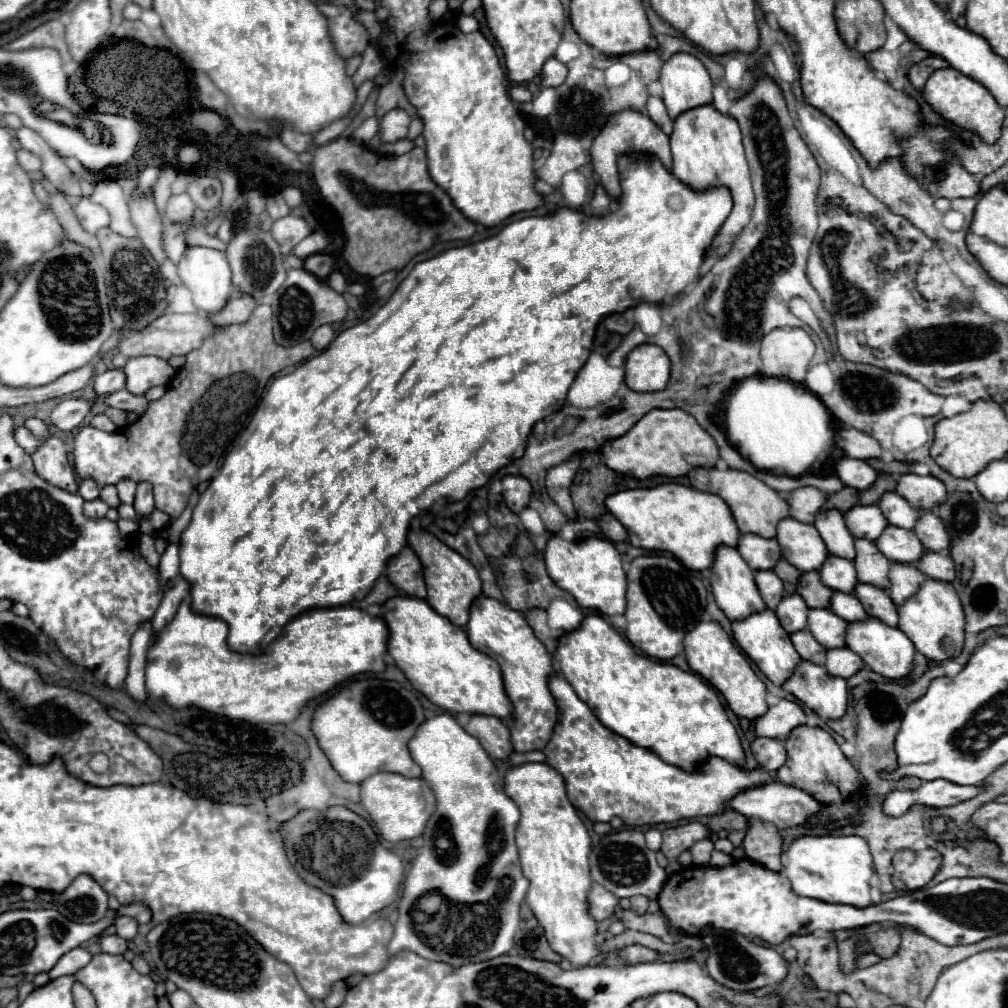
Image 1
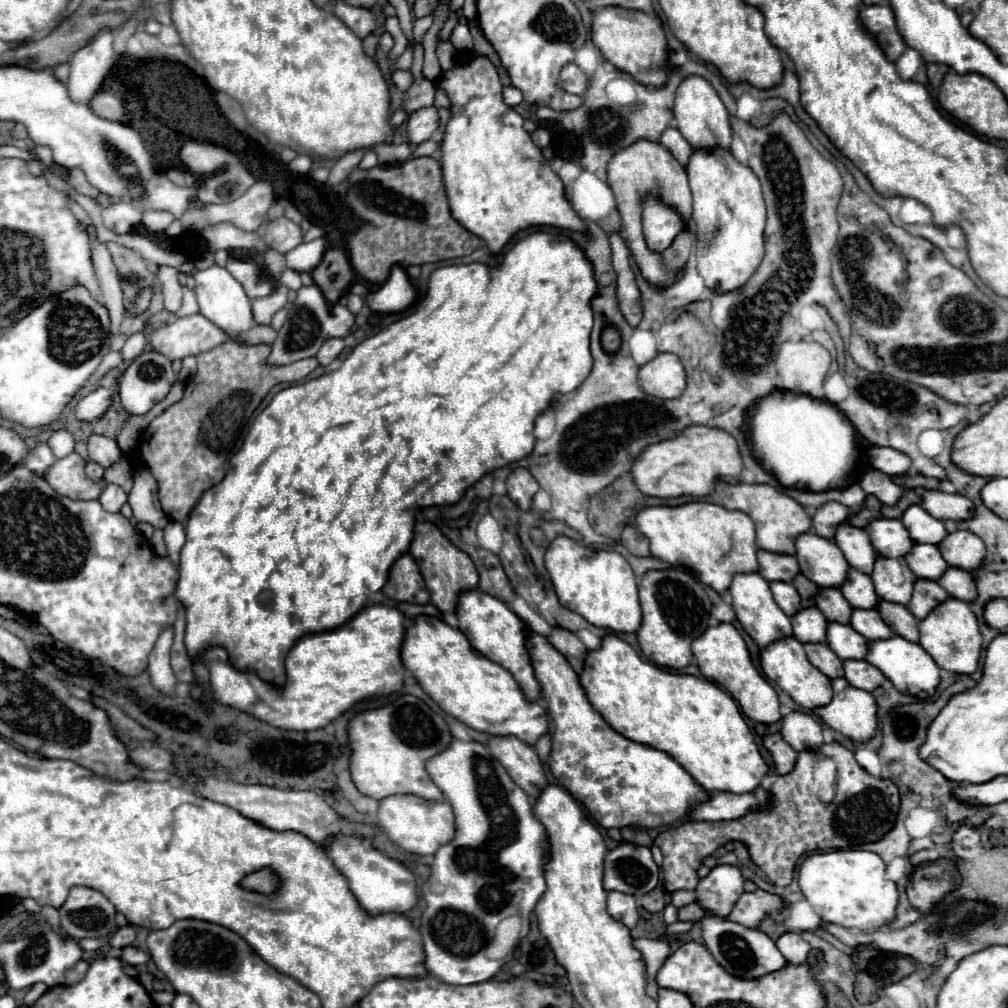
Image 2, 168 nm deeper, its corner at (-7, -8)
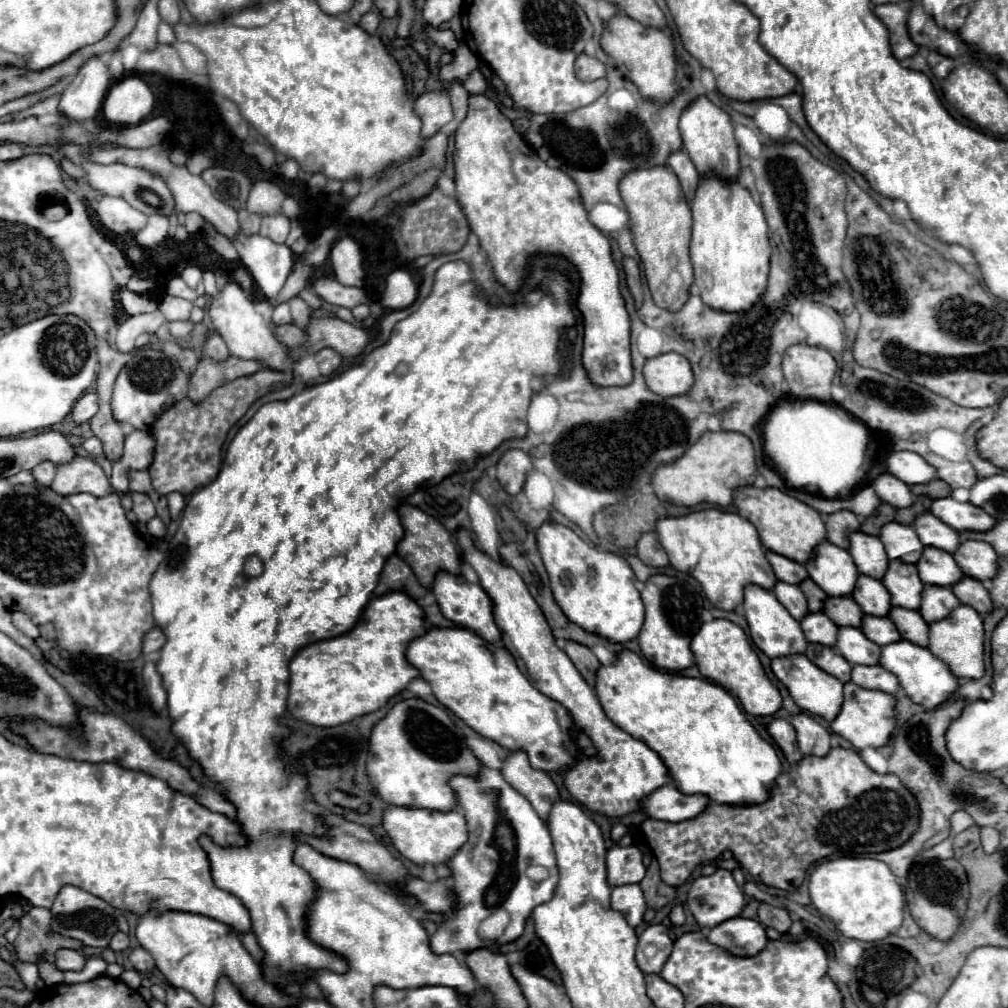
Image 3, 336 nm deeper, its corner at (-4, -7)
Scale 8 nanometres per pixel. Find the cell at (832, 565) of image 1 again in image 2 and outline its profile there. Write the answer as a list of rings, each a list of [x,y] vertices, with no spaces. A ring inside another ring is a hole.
[[[854,568],[848,570],[848,576],[840,586],[840,592],[844,592],[844,598],[852,604],[852,608],[874,608],[878,600],[870,576],[856,572]]]

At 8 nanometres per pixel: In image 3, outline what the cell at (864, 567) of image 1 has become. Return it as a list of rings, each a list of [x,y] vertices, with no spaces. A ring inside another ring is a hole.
[[[891,561],[889,571],[883,579],[883,585],[891,593],[893,605],[905,607],[905,609],[919,609],[921,593],[925,585],[921,583],[915,565],[907,565],[907,575],[899,573],[901,567],[903,567],[901,561]]]

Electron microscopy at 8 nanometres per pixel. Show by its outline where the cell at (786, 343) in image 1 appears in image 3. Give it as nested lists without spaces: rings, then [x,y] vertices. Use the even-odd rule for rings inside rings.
[[[799,343],[793,345],[785,351],[783,355],[783,375],[785,381],[789,385],[789,391],[793,397],[801,397],[801,399],[815,399],[815,401],[831,401],[831,383],[837,371],[837,363],[831,357],[829,351],[821,349],[821,347],[811,347],[807,343]]]

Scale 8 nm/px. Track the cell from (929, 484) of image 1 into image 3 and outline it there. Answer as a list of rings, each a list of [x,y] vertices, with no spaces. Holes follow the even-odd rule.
[[[951,497],[935,499],[931,513],[955,531],[989,531],[997,523],[991,515],[981,511],[981,507],[973,507],[971,503],[959,503]]]

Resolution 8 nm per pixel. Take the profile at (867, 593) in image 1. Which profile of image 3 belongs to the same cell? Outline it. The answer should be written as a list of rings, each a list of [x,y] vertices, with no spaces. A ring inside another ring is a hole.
[[[893,607],[889,613],[889,619],[893,619],[893,623],[897,623],[897,629],[901,631],[903,639],[907,639],[919,647],[929,645],[929,623],[925,623],[925,619],[921,617],[919,611]]]

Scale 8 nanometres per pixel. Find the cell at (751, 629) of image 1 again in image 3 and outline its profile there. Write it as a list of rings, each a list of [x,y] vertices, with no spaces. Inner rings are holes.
[[[789,655],[789,657],[773,659],[771,661],[771,669],[777,675],[777,679],[789,689],[793,701],[801,709],[811,711],[813,715],[819,715],[819,717],[823,717],[829,723],[841,713],[841,705],[843,705],[843,683],[837,677],[821,671],[805,655]]]

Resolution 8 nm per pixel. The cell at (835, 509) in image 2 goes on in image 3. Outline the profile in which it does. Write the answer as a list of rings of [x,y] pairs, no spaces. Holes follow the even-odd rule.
[[[837,511],[837,513],[827,517],[825,527],[827,527],[827,541],[847,549],[849,547],[849,535],[859,531],[861,519],[857,515],[853,515],[851,511]]]

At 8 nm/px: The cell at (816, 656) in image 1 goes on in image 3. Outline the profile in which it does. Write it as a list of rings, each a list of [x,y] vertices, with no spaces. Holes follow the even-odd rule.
[[[811,643],[807,647],[807,653],[805,655],[807,655],[807,659],[811,663],[815,663],[817,667],[821,667],[829,675],[837,677],[841,683],[851,681],[851,665],[849,665],[849,661],[837,649]]]

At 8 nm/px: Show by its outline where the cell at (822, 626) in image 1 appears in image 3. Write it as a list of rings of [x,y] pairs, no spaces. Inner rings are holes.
[[[841,627],[837,637],[837,651],[849,659],[851,665],[877,665],[881,659],[881,647],[865,637],[857,627]]]

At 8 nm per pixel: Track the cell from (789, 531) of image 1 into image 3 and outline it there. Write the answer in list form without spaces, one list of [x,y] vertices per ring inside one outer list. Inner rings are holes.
[[[823,541],[813,555],[813,567],[807,567],[809,577],[829,597],[851,597],[859,577],[857,565],[847,549]]]

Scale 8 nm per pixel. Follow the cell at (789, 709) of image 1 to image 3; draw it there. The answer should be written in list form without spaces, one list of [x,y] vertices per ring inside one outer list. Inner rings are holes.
[[[799,713],[791,717],[791,723],[797,731],[797,741],[803,755],[817,755],[825,757],[831,749],[831,733],[817,723],[813,717]]]

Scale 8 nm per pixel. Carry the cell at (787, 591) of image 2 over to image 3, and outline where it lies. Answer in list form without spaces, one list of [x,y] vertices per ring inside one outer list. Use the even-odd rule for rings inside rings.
[[[779,581],[773,589],[775,597],[781,601],[781,605],[797,619],[801,621],[807,615],[807,599],[803,595],[803,591],[799,589],[799,585],[789,585]]]

